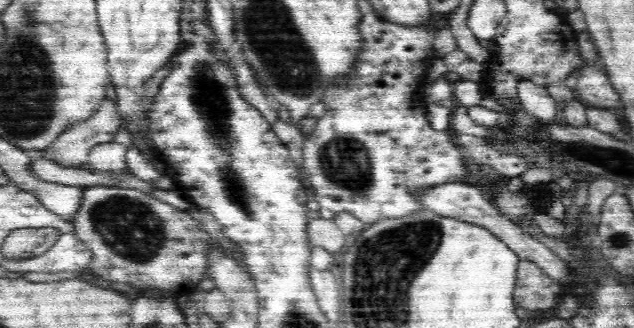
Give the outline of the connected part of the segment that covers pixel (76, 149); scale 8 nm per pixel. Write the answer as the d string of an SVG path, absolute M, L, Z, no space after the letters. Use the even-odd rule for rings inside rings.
M101 105L89 120L73 124L50 143L41 158L53 161L56 165L77 167L87 163L87 157L92 147L109 143L119 129L119 117L116 107Z

